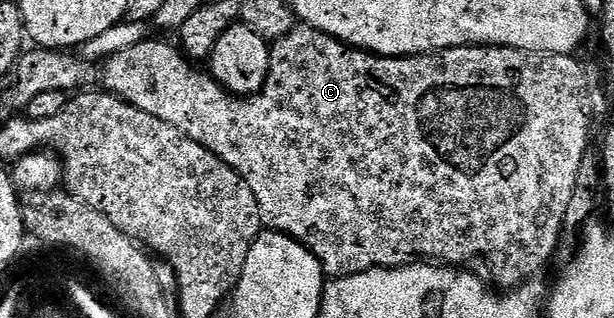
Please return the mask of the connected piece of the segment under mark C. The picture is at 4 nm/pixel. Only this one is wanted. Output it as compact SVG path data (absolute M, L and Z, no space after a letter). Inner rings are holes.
M305 24L295 25L292 33L278 39L270 47L270 67L266 83L262 85L259 94L249 96L235 96L218 84L218 81L211 78L209 73L198 70L190 70L192 62L190 58L182 52L173 42L153 42L147 40L140 44L132 44L132 48L124 48L124 52L116 52L112 57L105 59L103 70L100 70L100 82L107 91L115 94L116 97L124 99L128 104L140 108L140 112L148 112L148 116L156 116L168 124L172 124L180 132L184 132L196 144L208 148L224 164L228 164L238 175L252 188L252 196L256 196L256 204L262 213L262 221L269 229L278 231L279 234L288 234L298 241L301 246L306 246L314 253L316 260L320 260L323 274L331 279L347 278L353 274L359 274L365 270L375 268L393 268L395 266L405 266L411 260L433 260L438 264L470 264L473 258L479 258L484 265L490 269L489 277L494 277L493 285L498 288L518 288L533 276L537 270L542 270L550 262L550 257L554 254L554 249L558 246L558 237L564 234L566 225L566 199L570 197L572 189L572 176L580 172L580 164L587 161L586 149L590 146L590 78L586 75L586 70L577 62L577 57L568 54L541 54L540 52L528 52L527 50L517 50L511 46L457 46L447 50L438 50L434 54L413 54L407 58L385 58L379 54L370 54L366 50L355 50L353 46L320 32L316 28Z

